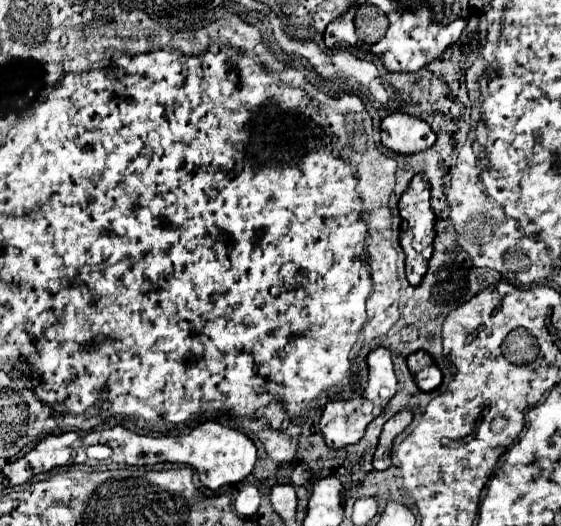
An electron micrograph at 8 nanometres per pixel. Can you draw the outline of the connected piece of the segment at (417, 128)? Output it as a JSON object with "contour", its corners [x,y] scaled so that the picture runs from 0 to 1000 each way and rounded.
{"contour":[[[702,213],[681,228],[681,274],[706,293],[742,293],[770,281],[777,255],[756,228]]]}

